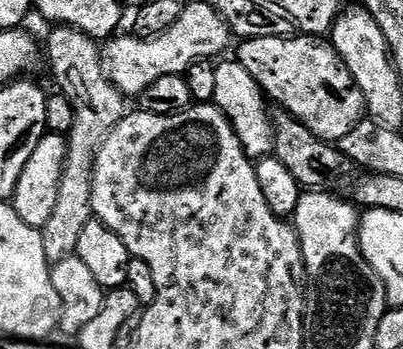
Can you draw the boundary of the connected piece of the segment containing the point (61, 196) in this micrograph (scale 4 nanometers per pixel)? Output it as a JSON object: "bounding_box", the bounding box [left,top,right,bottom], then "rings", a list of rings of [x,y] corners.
{"bounding_box":[41,27,129,263],"rings":[[[55,27],[51,31],[47,45],[45,41],[45,57],[55,68],[55,81],[63,88],[62,96],[69,98],[75,109],[75,126],[67,137],[67,162],[63,165],[57,203],[41,230],[45,255],[54,263],[76,256],[85,223],[95,217],[95,161],[107,136],[127,116],[129,101],[111,81],[98,40],[73,28]]]}

